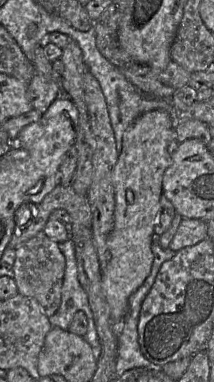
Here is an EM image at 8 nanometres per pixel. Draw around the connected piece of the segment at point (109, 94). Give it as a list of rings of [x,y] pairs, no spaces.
[[[94,22],[93,26],[88,31],[79,31],[70,26],[68,29],[64,29],[64,34],[67,35],[70,40],[75,41],[79,45],[82,51],[83,62],[86,68],[99,82],[100,88],[106,101],[118,153],[122,149],[122,138],[124,132],[140,115],[146,112],[154,110],[166,111],[172,118],[173,128],[175,129],[176,125],[181,120],[178,119],[177,110],[172,106],[169,99],[160,99],[143,94],[125,78],[120,69],[112,65],[100,53],[96,45],[96,29]]]

